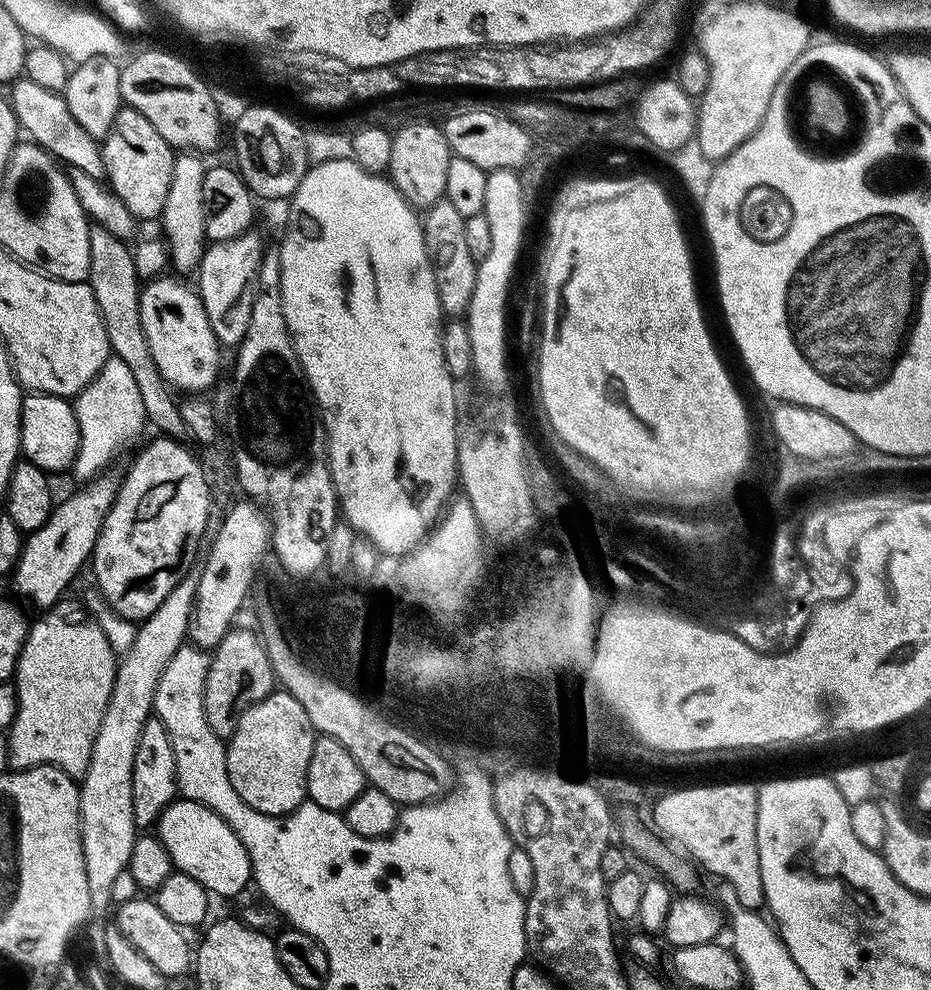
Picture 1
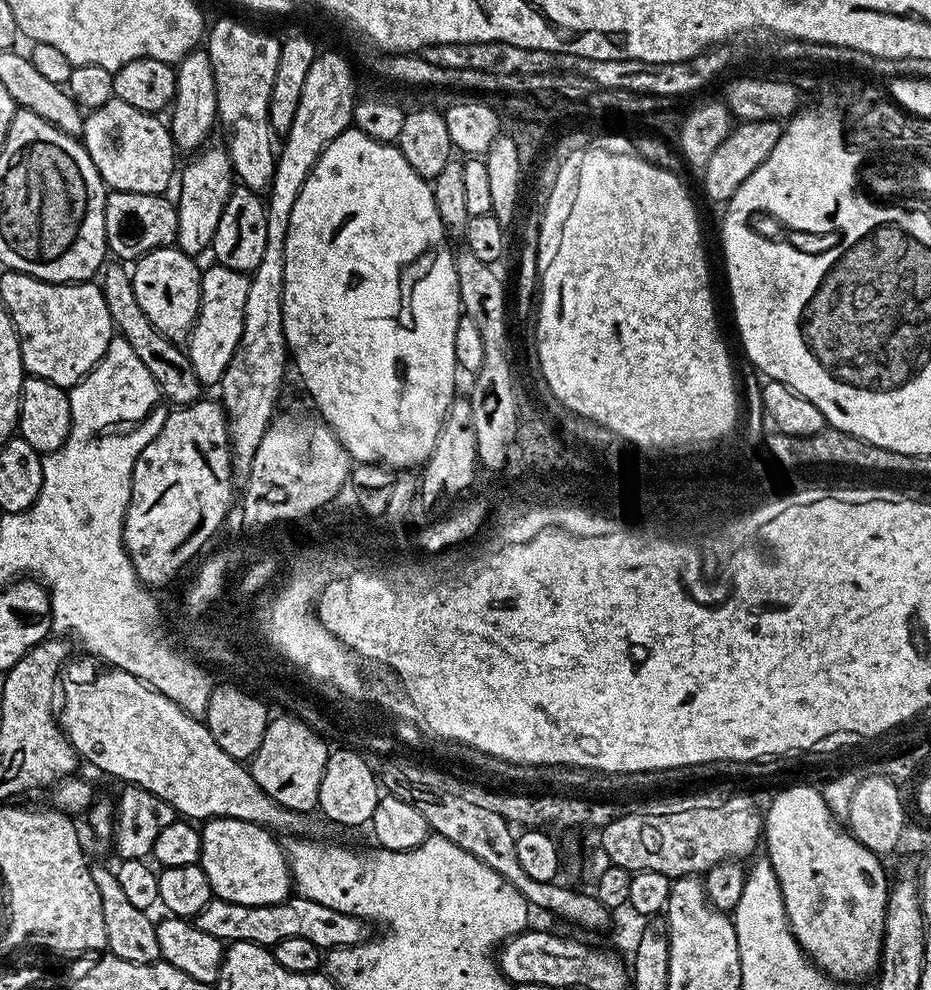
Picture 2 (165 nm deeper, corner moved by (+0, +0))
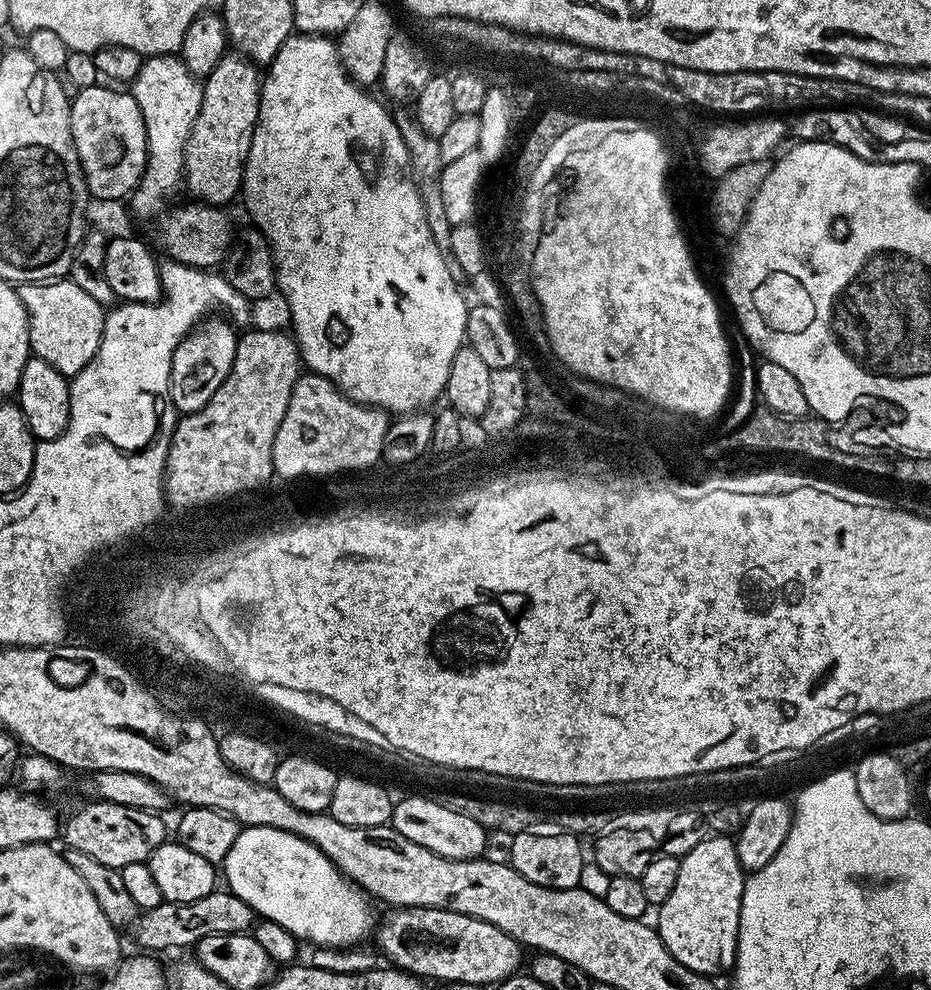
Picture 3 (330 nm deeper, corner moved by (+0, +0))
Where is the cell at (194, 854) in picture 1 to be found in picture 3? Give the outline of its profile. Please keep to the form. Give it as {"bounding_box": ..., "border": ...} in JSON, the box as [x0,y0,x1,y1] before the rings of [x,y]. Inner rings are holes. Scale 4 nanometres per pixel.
{"bounding_box":[222,826,374,948],"border":[[[266,826],[241,827],[238,838],[234,838],[234,844],[224,859],[222,876],[228,879],[227,891],[242,898],[242,902],[250,905],[257,917],[278,922],[278,926],[286,926],[286,930],[290,930],[290,934],[294,934],[301,942],[309,940],[324,948],[352,948],[373,935],[374,920],[372,924],[369,897],[351,880],[341,876],[330,858],[322,854],[322,850],[286,830]]]}

